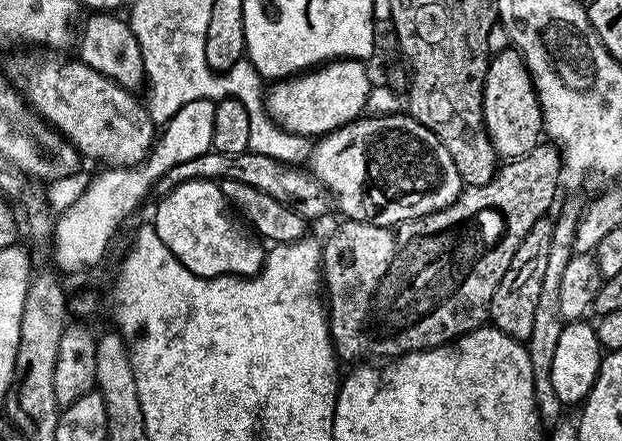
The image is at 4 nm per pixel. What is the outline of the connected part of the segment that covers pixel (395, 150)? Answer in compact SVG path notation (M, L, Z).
M406 112L360 116L354 122L344 124L320 137L310 147L310 162L310 173L326 188L333 199L334 209L339 209L344 219L368 222L374 226L394 228L415 218L435 216L438 210L439 213L445 212L450 206L456 205L465 190L457 164L453 164L453 156L449 156L449 148L445 148L445 144L441 144L441 140L437 140L437 136L425 128L425 124Z

